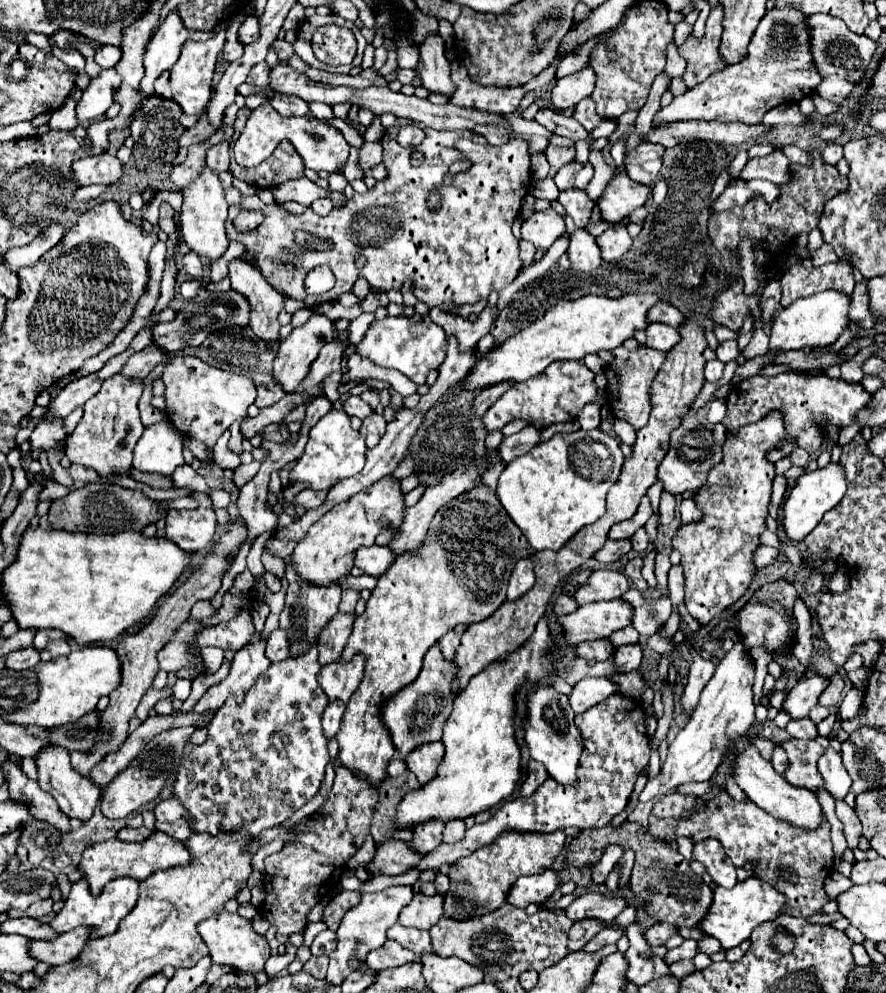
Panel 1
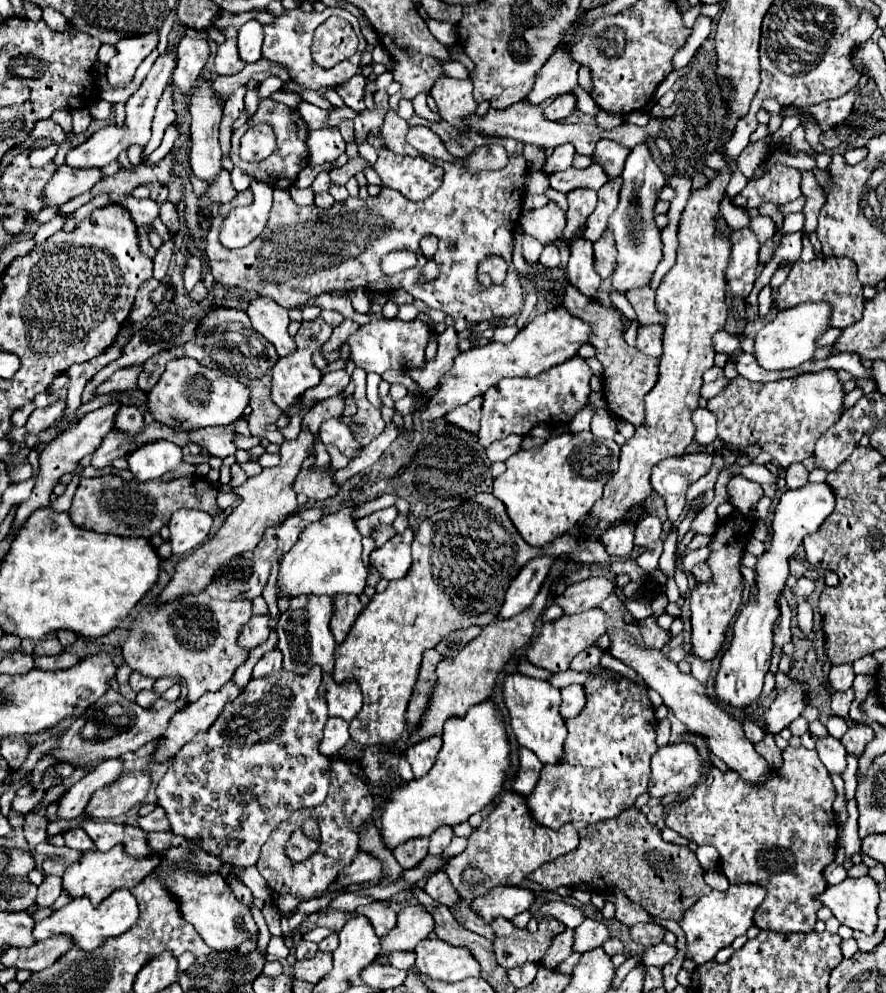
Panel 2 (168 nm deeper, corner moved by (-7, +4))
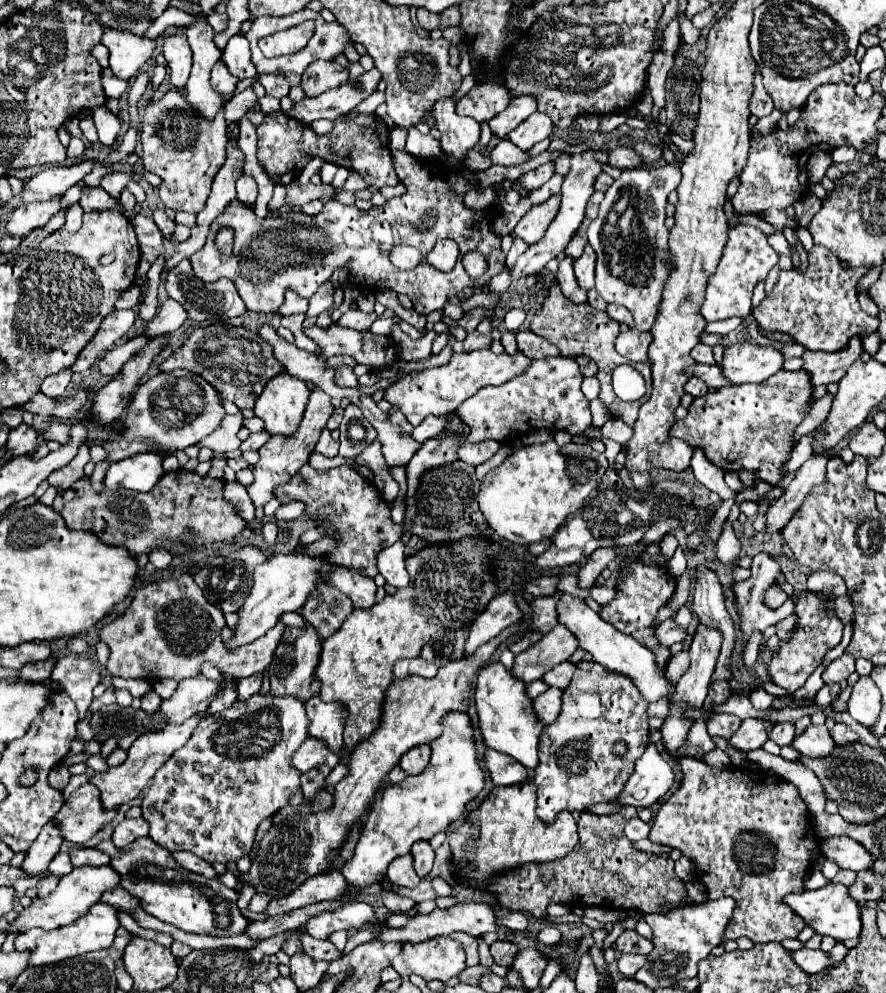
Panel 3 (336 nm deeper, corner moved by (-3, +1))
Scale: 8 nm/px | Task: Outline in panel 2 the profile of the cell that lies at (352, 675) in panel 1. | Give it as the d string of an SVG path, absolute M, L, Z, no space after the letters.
M324 674L320 694L324 694L324 698L326 698L330 718L338 716L338 718L344 718L346 722L350 722L352 718L356 718L356 714L362 708L362 692L354 682L336 684L332 680L332 676Z

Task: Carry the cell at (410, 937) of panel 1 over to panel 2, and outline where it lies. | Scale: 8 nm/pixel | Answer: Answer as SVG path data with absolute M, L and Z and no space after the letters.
M372 902L368 906L360 906L360 910L354 910L350 916L354 918L356 914L364 914L372 922L376 934L380 936L388 934L396 926L396 912L384 902Z

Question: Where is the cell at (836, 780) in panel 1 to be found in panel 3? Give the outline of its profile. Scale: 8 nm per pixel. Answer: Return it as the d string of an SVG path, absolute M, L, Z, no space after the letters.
M810 725L800 737L792 741L792 747L798 749L804 757L822 759L822 757L832 755L832 751L836 749L836 743L832 741L826 725L820 725L820 727Z

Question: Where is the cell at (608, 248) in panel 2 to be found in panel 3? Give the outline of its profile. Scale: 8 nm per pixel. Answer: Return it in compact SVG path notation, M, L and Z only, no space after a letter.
M586 245L582 257L574 261L576 279L578 279L580 287L586 289L586 291L594 287L594 265L596 265L596 253L594 253L594 249L590 245Z

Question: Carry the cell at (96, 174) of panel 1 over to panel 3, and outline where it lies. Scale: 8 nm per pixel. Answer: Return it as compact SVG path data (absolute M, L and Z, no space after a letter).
M54 195L48 201L34 201L34 203L24 203L24 205L16 207L12 211L12 215L8 217L6 231L10 235L26 237L32 229L46 225L50 221L50 217L60 211L62 197L64 195Z

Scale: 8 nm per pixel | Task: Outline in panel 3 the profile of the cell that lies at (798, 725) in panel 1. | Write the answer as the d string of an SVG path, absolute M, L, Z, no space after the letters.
M776 723L770 733L770 739L778 745L790 745L794 739L794 723Z

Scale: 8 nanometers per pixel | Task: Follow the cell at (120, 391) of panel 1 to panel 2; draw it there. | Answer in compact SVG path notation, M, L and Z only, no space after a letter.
M122 406L116 414L116 424L114 428L126 432L130 438L134 438L140 430L142 430L142 424L144 424L144 418L142 418L142 412L134 406Z

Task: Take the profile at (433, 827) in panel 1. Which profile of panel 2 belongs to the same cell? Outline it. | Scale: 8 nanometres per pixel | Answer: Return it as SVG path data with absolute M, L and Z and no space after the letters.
M414 838L404 844L400 844L394 850L394 858L404 870L410 870L412 866L418 866L428 854L428 838Z

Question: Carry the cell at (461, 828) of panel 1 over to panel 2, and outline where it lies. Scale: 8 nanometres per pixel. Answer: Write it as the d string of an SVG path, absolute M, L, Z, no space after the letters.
M450 826L438 828L438 830L430 836L428 854L430 854L430 856L440 856L440 854L444 852L444 848L450 844L452 838L454 838L454 834L452 834L452 828L450 828Z

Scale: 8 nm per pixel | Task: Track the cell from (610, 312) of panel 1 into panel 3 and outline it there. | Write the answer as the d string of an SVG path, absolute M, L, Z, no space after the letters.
M478 349L470 353L454 353L450 363L434 369L420 371L412 377L404 377L390 385L384 393L386 401L392 405L398 405L400 411L408 417L408 421L416 427L424 421L428 415L444 415L454 411L458 405L462 405L472 393L476 393L484 385L502 385L510 381L512 377L522 375L530 367L532 359L526 357L520 349L514 355L504 353L494 353L492 349Z

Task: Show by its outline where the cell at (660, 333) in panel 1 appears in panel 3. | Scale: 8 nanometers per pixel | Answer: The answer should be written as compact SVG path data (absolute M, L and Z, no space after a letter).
M628 329L620 333L616 339L616 349L628 361L648 361L648 345L652 343L652 335L648 331Z

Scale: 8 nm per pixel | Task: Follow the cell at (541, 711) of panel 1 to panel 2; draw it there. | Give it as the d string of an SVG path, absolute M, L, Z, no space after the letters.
M518 672L508 674L502 684L504 704L510 714L510 726L520 746L532 750L542 764L556 764L562 758L562 744L566 738L564 718L560 716L560 690L546 680L522 676Z

